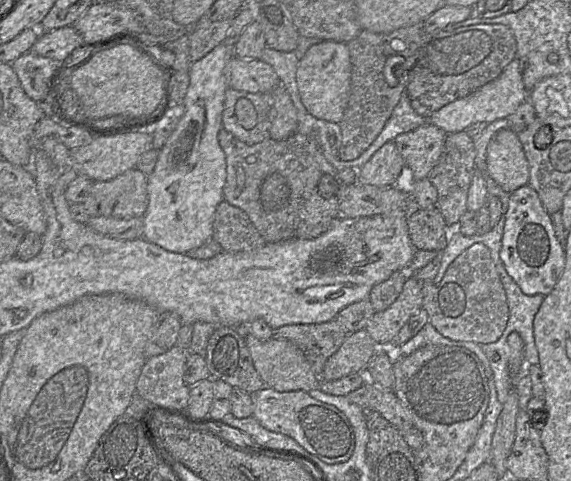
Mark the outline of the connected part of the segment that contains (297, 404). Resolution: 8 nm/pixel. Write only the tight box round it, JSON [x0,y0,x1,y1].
[253,387,355,464]

